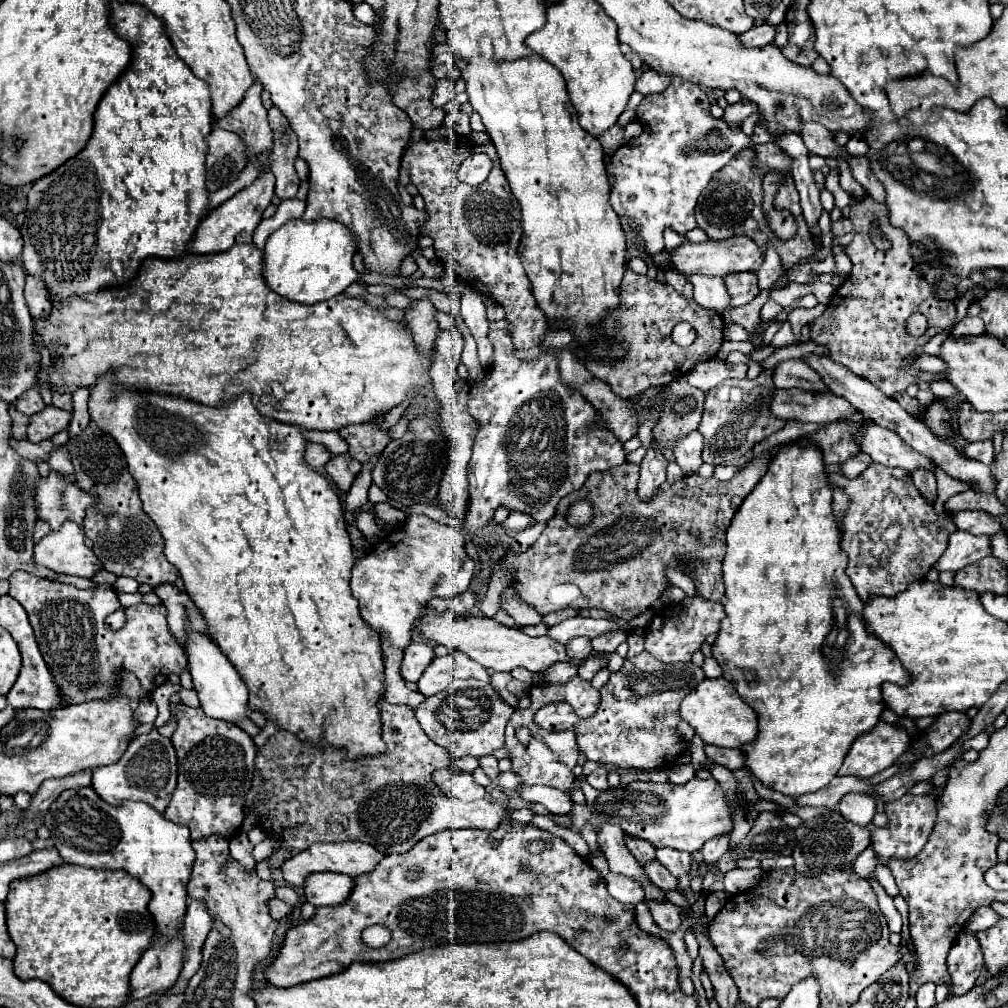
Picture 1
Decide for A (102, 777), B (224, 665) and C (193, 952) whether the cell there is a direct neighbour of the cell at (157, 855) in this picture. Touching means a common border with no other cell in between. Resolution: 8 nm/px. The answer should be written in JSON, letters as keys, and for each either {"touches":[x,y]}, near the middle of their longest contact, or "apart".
{"A":{"touches":[124,802]},"B":"apart","C":{"touches":[184,914]}}

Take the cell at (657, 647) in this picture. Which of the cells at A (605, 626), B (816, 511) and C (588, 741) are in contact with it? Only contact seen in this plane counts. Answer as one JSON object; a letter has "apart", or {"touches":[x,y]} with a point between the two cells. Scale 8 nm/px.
{"A":"apart","B":{"touches":[723,616]},"C":{"touches":[664,662]}}

